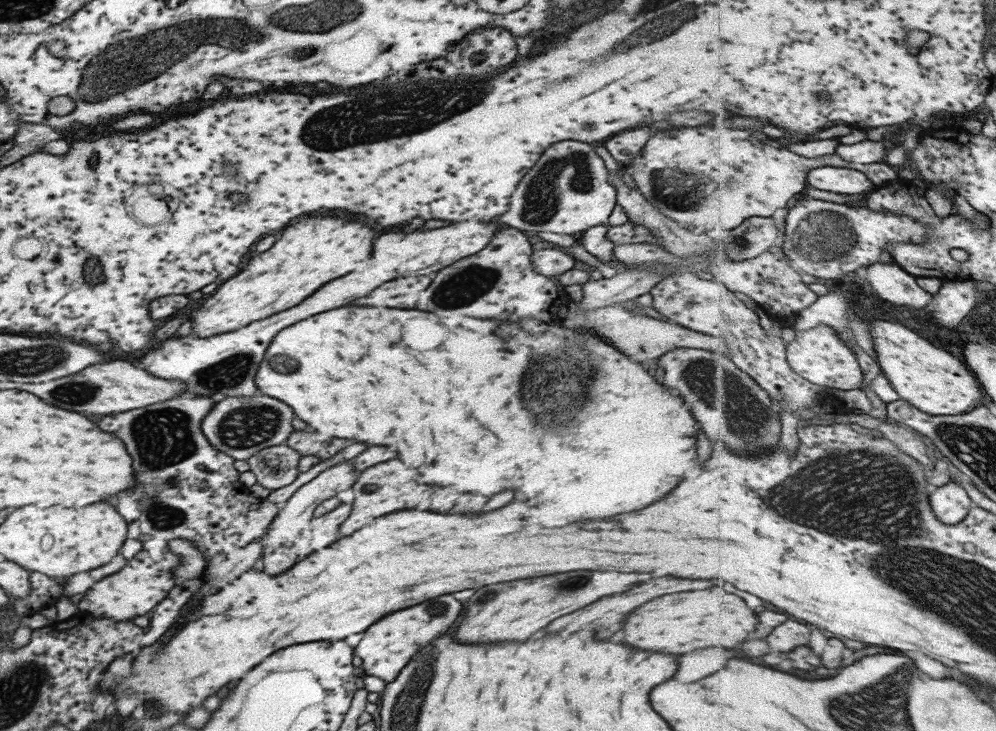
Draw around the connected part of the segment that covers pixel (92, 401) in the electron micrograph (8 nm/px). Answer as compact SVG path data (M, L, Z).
M120 359L116 362L88 366L88 370L82 370L80 374L72 374L72 376L64 376L64 378L40 382L40 384L20 384L16 388L32 392L56 408L84 412L84 414L128 412L134 408L143 408L143 406L164 402L174 397L185 396L183 392L185 384L181 380L156 378L149 372L144 372L144 370L140 370L128 362L122 362Z

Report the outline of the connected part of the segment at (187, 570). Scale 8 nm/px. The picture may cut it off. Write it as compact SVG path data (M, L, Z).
M178 537L169 540L167 544L169 550L181 558L181 563L173 570L177 580L190 580L203 574L207 560L195 542Z

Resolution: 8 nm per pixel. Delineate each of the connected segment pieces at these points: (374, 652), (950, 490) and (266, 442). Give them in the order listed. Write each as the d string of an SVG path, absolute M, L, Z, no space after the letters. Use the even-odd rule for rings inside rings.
M446 594L382 618L380 622L376 622L376 626L370 626L366 630L364 638L354 650L356 656L362 659L363 672L367 676L382 678L387 683L396 680L416 650L420 650L420 646L426 646L430 640L438 638L444 630L448 630L450 624L458 618L460 610L462 604L452 594Z
M952 481L931 494L931 503L936 514L945 523L953 525L962 522L970 514L974 500L970 498L970 492L964 486Z
M264 394L256 395L230 395L220 396L216 406L202 419L201 429L208 442L219 450L227 454L234 460L248 460L253 454L267 446L279 445L286 442L290 433L294 430L292 419L295 414L292 408L285 402L272 398Z

